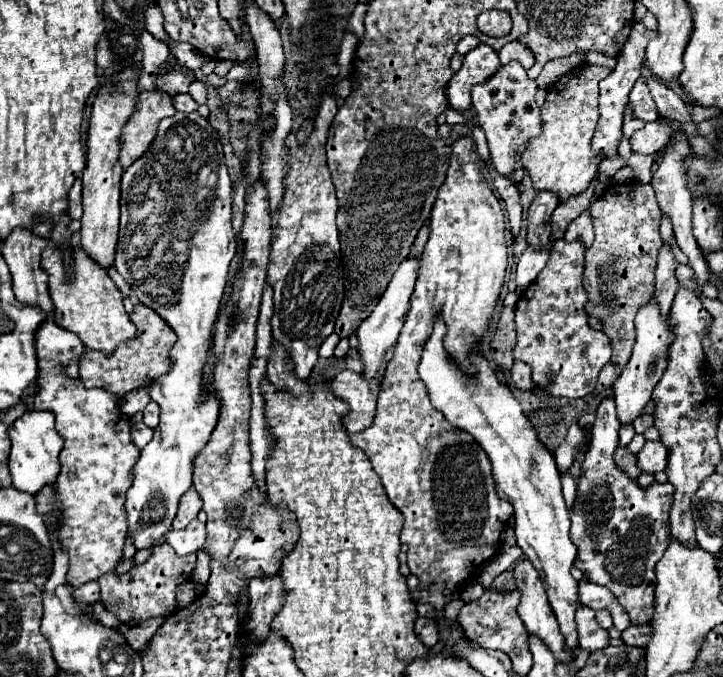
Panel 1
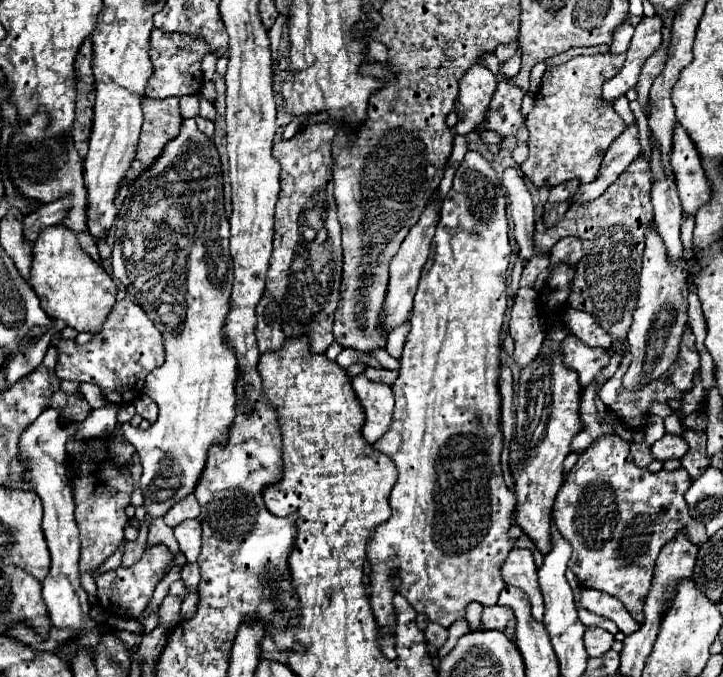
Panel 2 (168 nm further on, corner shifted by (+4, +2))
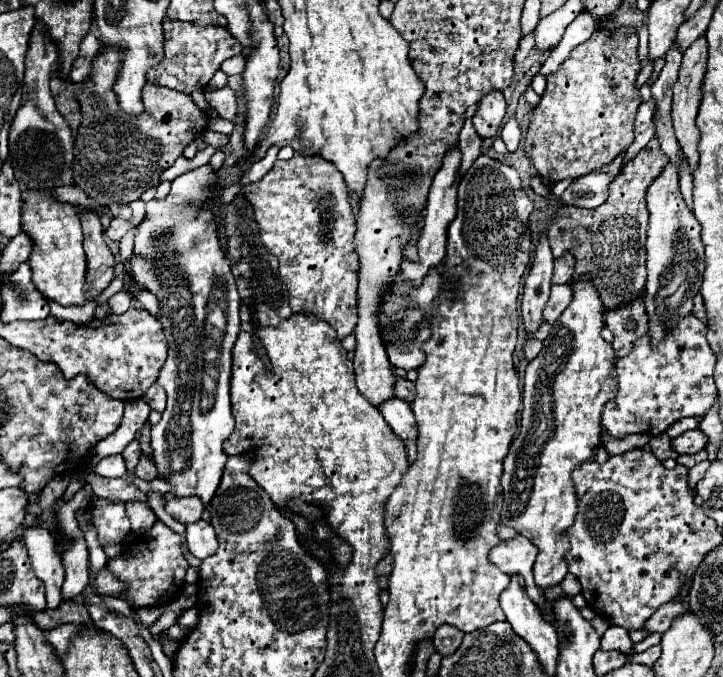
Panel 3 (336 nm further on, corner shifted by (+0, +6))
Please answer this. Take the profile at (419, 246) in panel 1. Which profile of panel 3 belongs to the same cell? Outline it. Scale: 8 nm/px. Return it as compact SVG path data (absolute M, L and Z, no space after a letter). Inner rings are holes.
M466 119L464 123L464 129L460 131L460 139L458 139L458 147L462 151L462 165L460 165L460 171L468 171L472 167L472 163L478 159L480 155L480 145L482 145L482 139L478 137L478 133L474 131L474 125L470 119Z

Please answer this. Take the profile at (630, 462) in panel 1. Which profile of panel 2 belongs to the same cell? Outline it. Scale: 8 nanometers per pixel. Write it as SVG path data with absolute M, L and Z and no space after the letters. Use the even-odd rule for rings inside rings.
M632 443L630 445L630 455L632 455L632 459L638 467L648 467L654 461L654 457L650 455L650 447L644 445L644 443Z

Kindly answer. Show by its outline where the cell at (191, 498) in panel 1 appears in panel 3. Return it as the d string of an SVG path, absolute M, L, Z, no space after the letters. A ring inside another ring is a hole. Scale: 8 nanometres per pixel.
M176 497L166 503L166 513L172 515L176 521L188 525L200 521L204 513L204 505L198 497Z

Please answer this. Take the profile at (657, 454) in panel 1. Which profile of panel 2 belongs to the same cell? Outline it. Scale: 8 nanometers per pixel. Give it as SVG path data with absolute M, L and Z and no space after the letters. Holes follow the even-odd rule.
M664 435L650 447L654 459L658 461L668 461L668 459L680 459L688 451L688 445L680 435Z

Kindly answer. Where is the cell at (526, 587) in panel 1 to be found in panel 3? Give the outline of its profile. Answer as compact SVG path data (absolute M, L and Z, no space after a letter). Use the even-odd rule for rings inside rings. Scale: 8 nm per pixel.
M516 535L516 537L500 541L496 547L492 547L488 559L508 575L514 575L514 573L522 575L526 579L526 591L528 591L530 599L538 607L544 607L544 603L546 603L544 593L534 583L534 573L532 573L536 555L538 555L538 549L524 535Z

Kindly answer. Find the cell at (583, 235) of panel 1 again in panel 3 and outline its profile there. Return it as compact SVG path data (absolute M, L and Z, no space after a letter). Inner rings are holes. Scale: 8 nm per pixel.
M566 255L554 261L554 275L552 275L552 283L562 285L562 283L570 283L574 275L574 257Z

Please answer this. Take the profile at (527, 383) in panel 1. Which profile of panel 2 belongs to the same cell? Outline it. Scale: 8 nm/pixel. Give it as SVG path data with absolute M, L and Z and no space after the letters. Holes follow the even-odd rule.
M520 287L510 313L510 335L516 343L512 359L520 369L524 369L538 355L544 341L544 327L538 315L536 299L538 293L534 289Z

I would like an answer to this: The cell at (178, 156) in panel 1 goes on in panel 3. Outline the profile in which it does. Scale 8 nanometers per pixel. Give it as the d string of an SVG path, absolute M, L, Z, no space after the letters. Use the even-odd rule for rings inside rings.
M210 165L200 169L192 169L172 181L172 191L164 201L148 201L146 219L138 225L138 235L134 243L134 255L130 257L132 277L142 283L150 293L160 299L162 305L162 327L168 339L168 359L158 375L158 385L162 385L168 393L168 405L162 413L162 421L152 425L152 449L154 463L158 467L160 477L166 477L172 483L172 491L178 497L196 495L208 507L216 487L222 479L222 469L226 463L226 453L222 451L222 443L230 437L234 429L234 417L230 407L230 373L232 373L232 347L240 333L240 295L236 291L236 281L230 271L228 257L224 255L220 235L216 231L216 221L212 209L202 209L204 203L214 199L208 183L216 177ZM214 305L222 305L222 313L226 319L222 333L208 331L208 315Z

